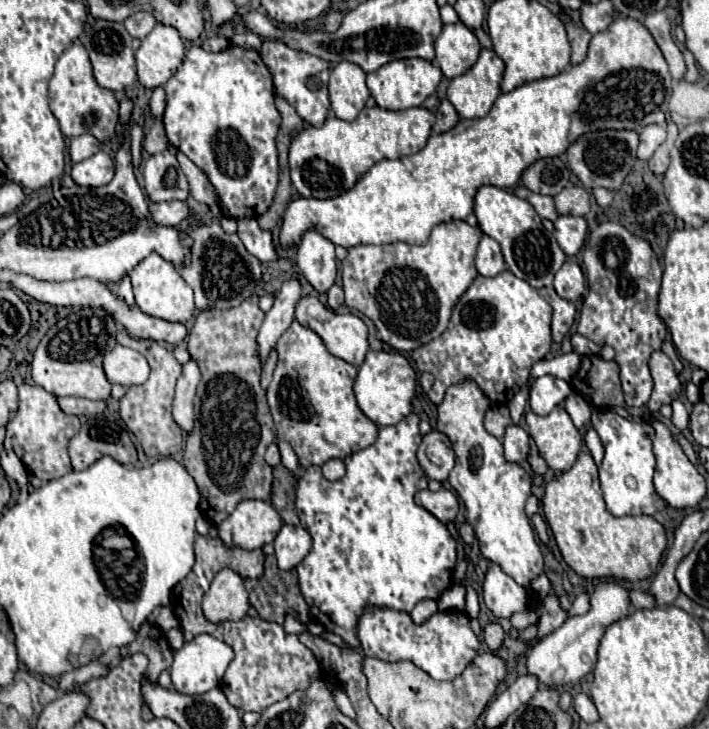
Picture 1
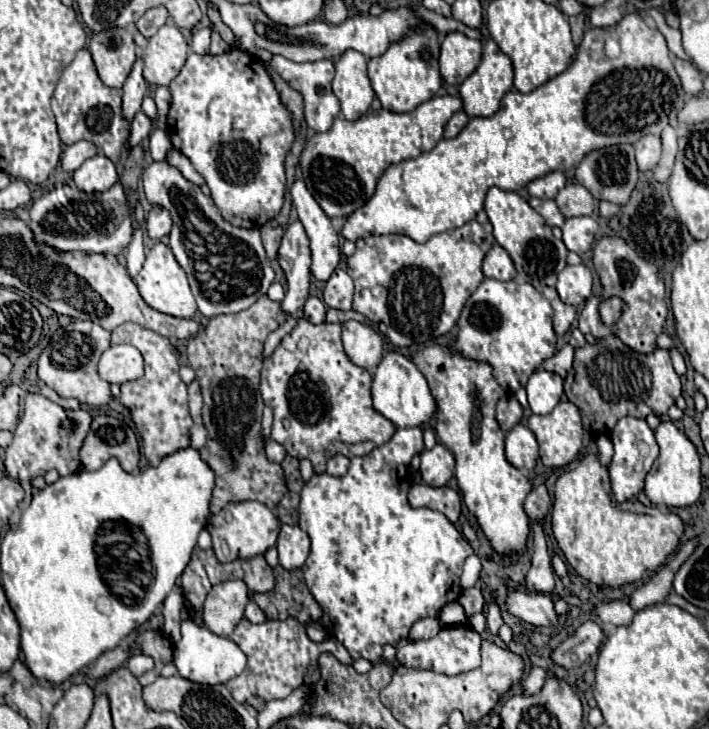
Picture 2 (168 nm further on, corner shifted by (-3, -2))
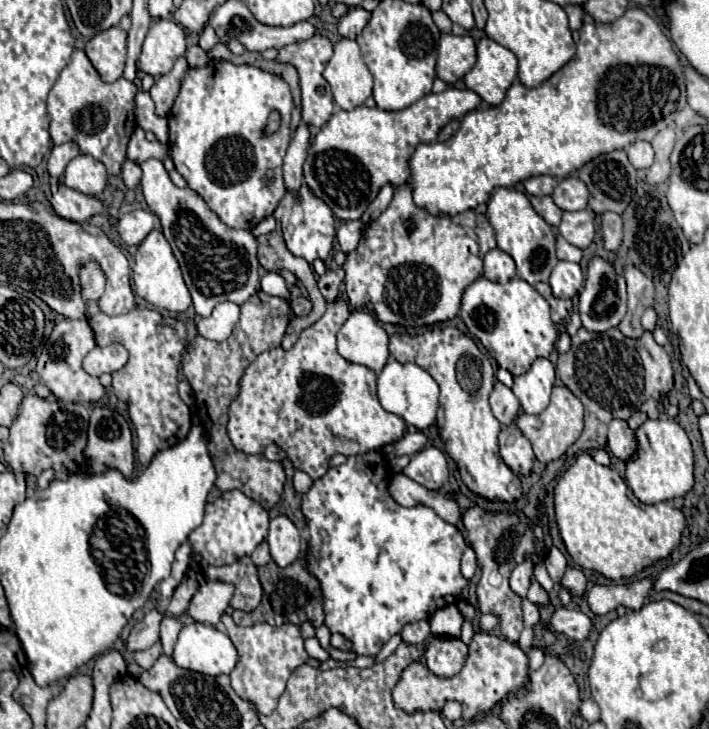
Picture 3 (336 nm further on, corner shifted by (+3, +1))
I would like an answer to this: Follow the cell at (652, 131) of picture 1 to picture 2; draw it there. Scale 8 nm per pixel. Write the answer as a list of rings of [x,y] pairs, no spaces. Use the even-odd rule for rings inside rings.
[[[644,135],[634,145],[636,145],[636,163],[638,163],[638,169],[640,171],[652,169],[658,163],[658,159],[660,159],[660,151],[662,151],[660,137]]]

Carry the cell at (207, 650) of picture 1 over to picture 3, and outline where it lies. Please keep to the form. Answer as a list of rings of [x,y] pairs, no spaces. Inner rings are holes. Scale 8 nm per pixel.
[[[188,622],[174,646],[172,660],[186,670],[208,676],[230,674],[236,666],[238,652],[232,640],[216,626]]]

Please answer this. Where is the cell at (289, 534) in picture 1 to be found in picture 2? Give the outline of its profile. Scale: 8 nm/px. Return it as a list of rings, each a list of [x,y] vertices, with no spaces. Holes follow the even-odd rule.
[[[282,525],[276,547],[280,555],[280,565],[288,571],[298,569],[304,565],[310,553],[310,537],[298,525]]]

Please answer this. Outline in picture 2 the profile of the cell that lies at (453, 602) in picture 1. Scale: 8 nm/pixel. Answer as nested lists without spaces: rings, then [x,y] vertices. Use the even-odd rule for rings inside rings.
[[[458,601],[442,607],[438,619],[440,619],[442,627],[446,627],[446,625],[466,625],[468,623],[468,617],[466,617],[466,613],[464,613],[464,609]]]

